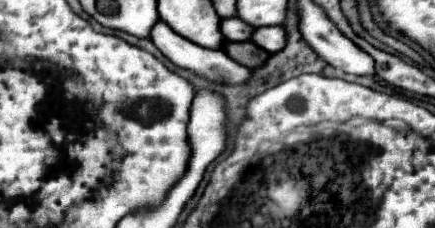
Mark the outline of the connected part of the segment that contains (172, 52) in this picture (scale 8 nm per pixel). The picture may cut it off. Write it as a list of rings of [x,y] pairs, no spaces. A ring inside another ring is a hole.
[[[157,21],[151,29],[151,41],[157,45],[157,49],[167,57],[171,59],[177,67],[183,67],[183,69],[191,69],[193,73],[201,75],[201,77],[207,77],[211,81],[219,79],[223,83],[243,83],[249,79],[251,75],[251,69],[247,69],[245,65],[239,65],[237,61],[233,61],[225,51],[217,51],[217,49],[205,49],[201,45],[195,45],[191,43],[189,39],[177,35],[171,31],[171,27],[165,23],[165,21]]]

